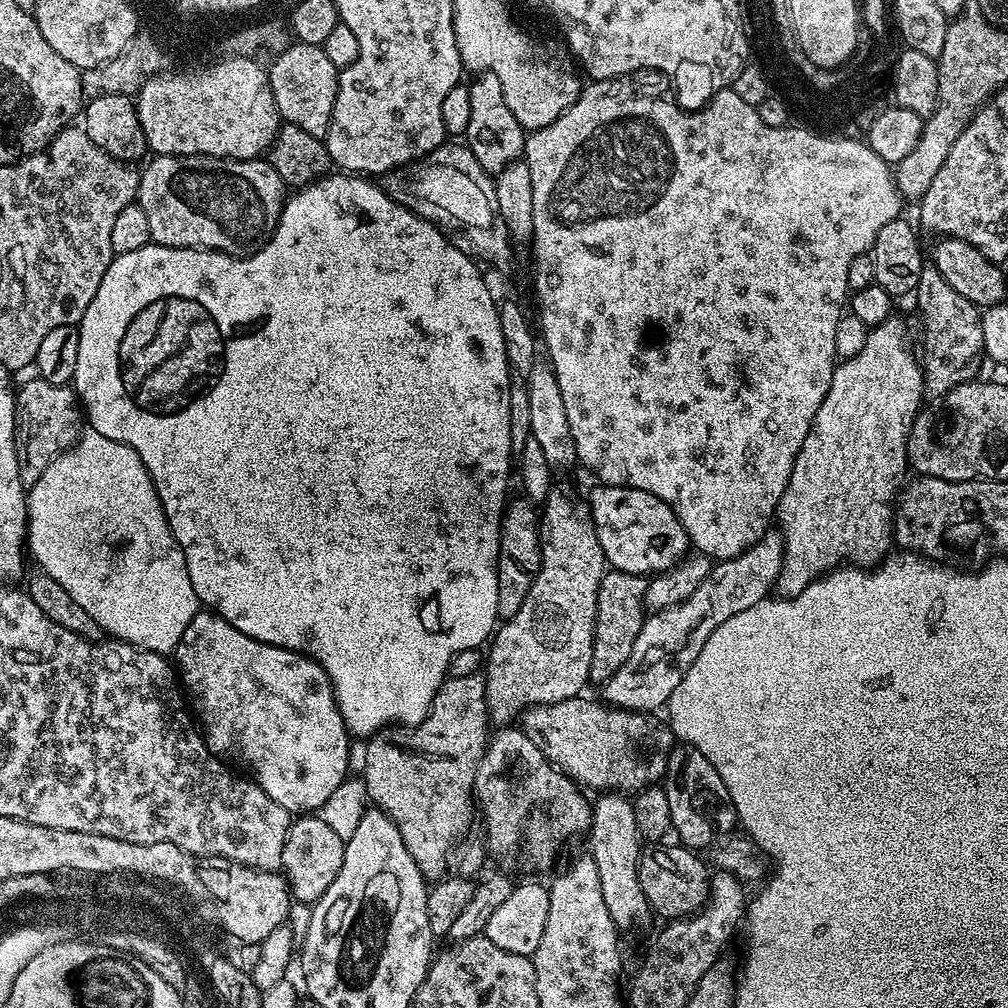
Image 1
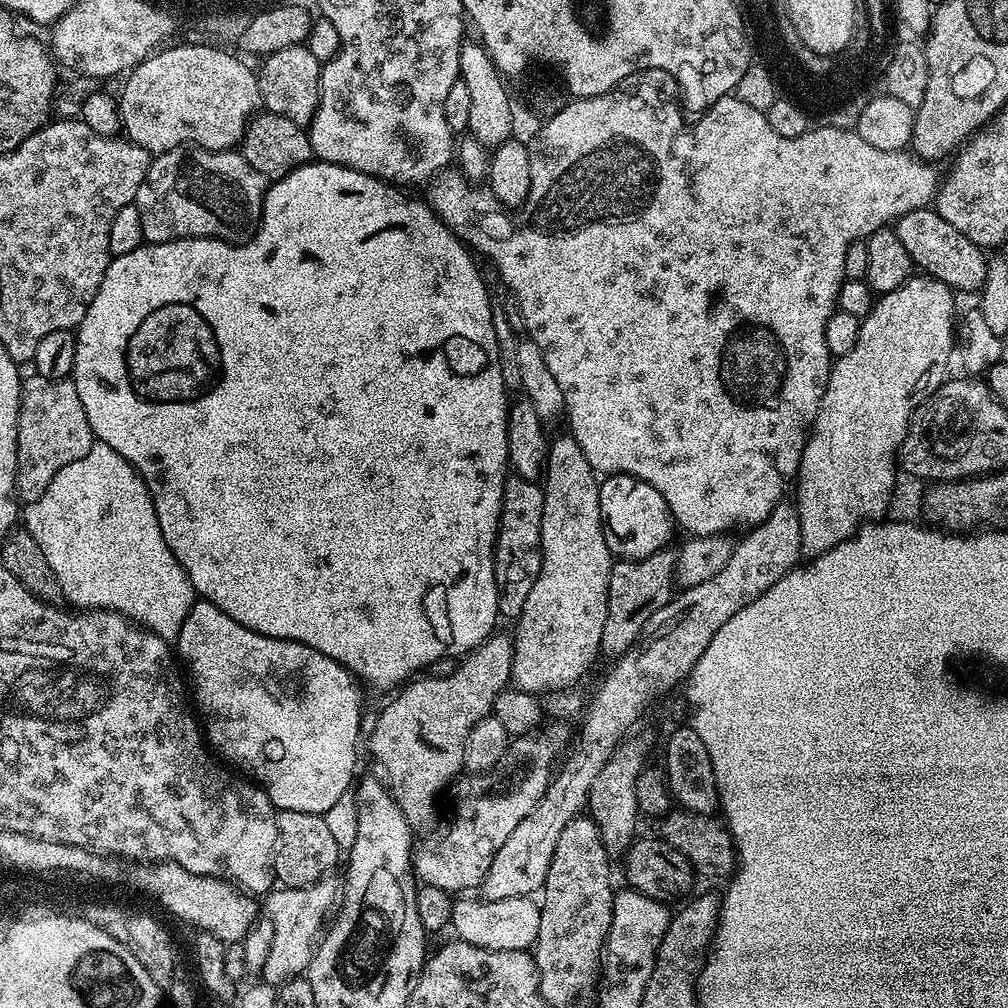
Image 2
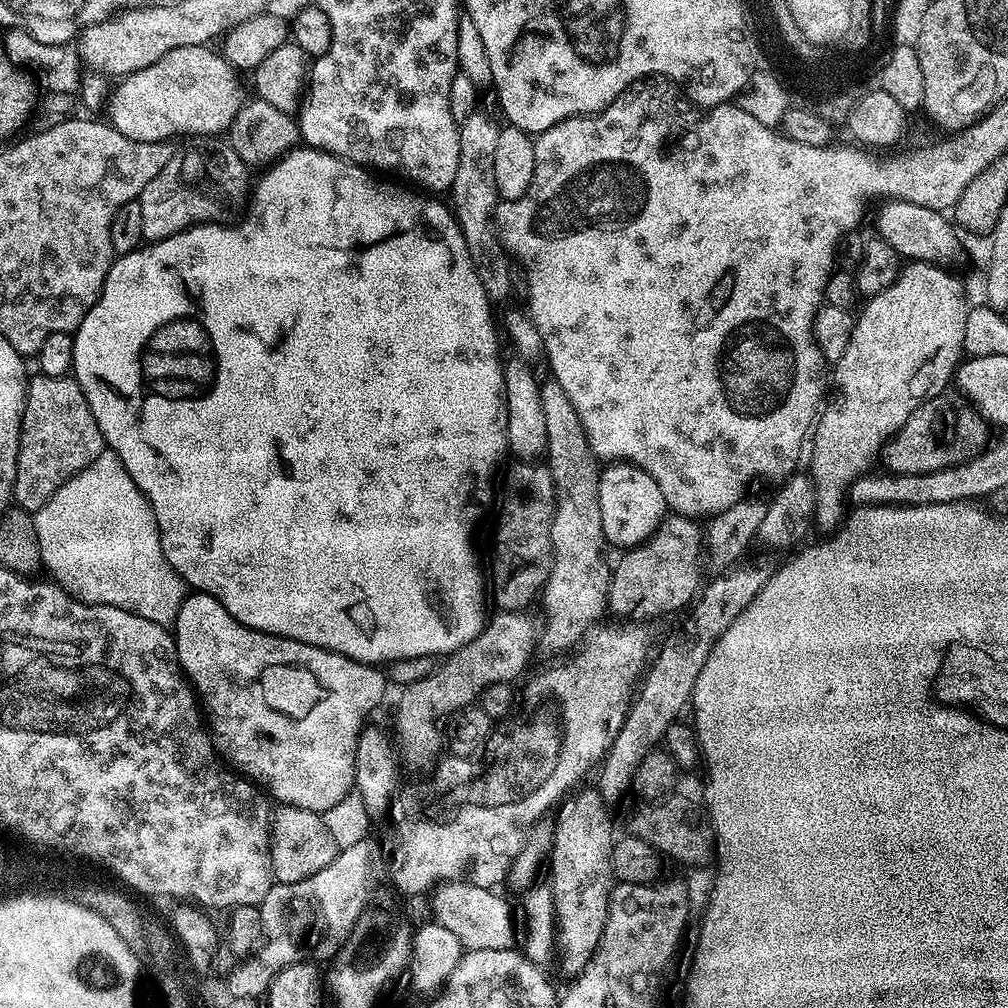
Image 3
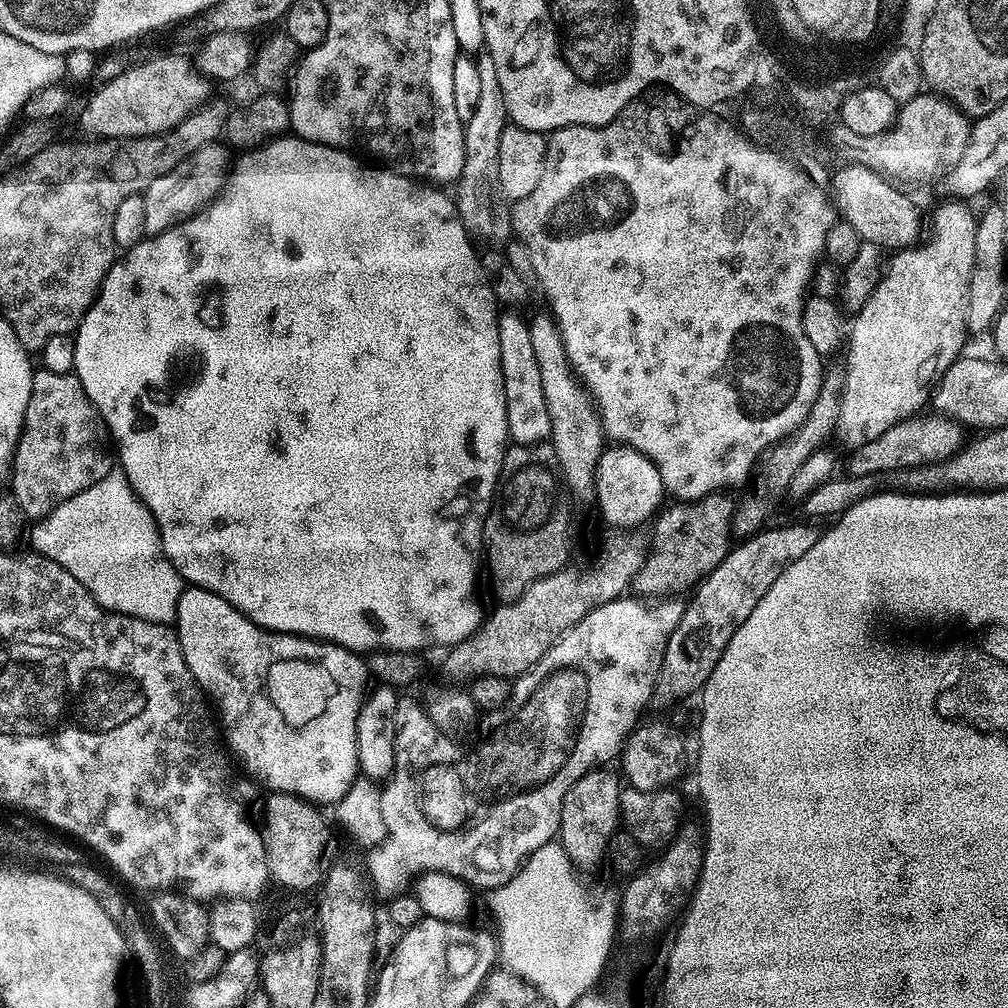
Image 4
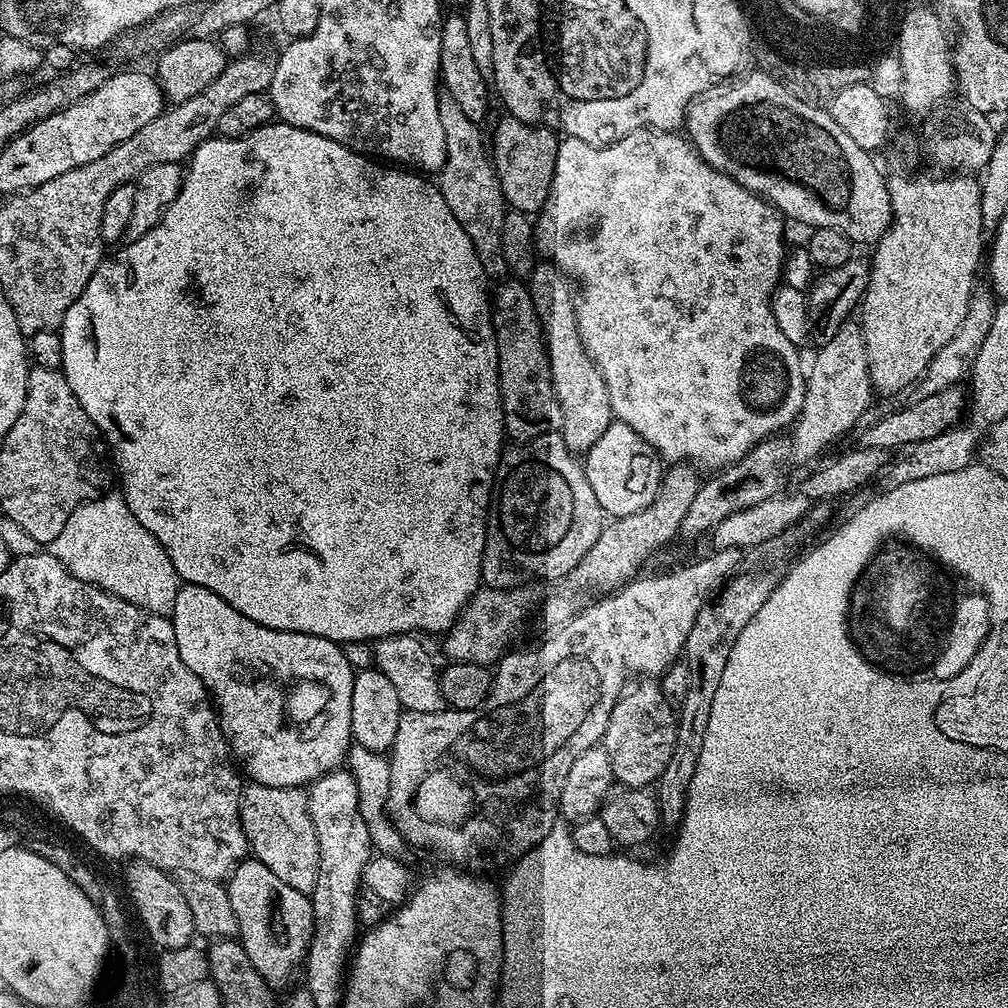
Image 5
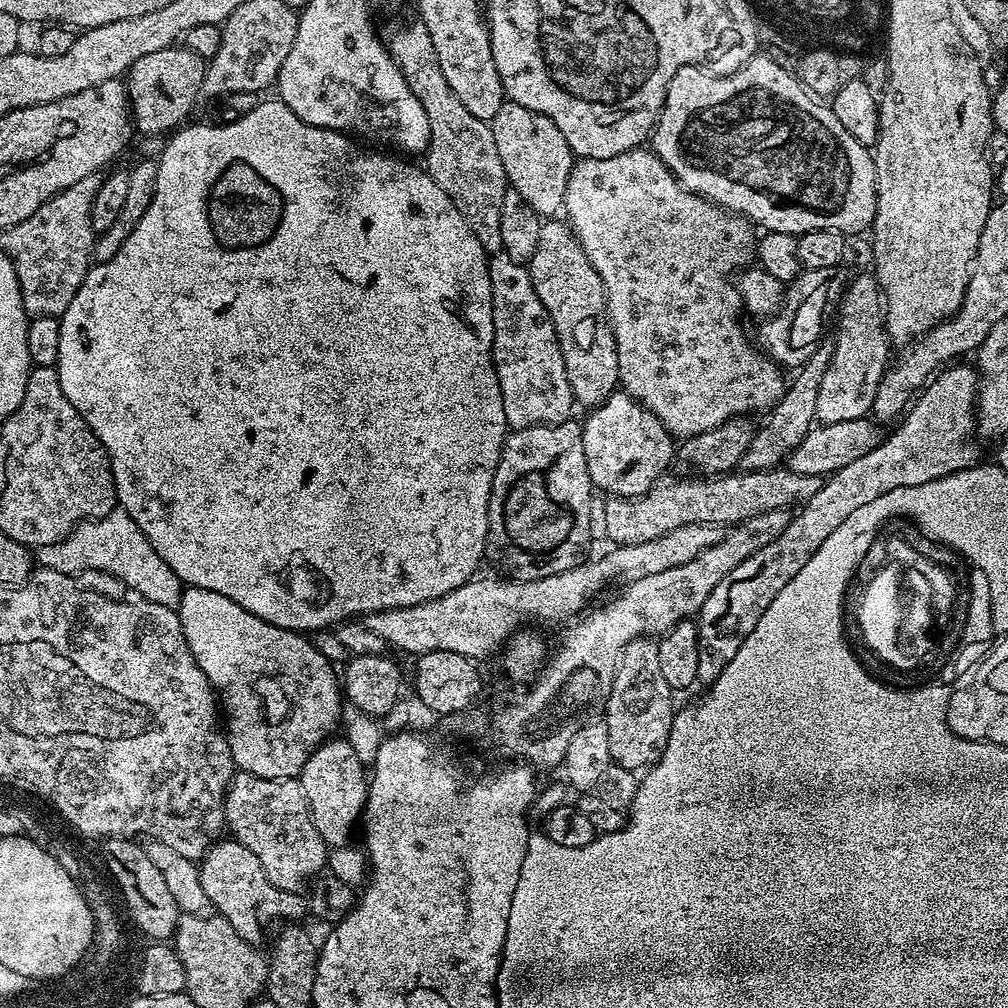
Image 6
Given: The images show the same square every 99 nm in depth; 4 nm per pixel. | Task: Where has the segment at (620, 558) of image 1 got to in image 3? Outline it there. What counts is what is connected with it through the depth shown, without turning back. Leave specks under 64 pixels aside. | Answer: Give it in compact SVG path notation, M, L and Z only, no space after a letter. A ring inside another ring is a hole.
M623 462L609 463L601 471L598 498L602 506L604 539L609 545L617 544L620 550L634 548L652 537L669 511L658 482L654 482L646 470Z

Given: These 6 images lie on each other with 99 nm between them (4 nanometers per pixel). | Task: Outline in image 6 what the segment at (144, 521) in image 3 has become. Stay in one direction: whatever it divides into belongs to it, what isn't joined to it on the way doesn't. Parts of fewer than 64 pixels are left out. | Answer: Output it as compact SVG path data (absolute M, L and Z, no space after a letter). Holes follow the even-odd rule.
M119 506L113 508L108 516L85 520L73 528L59 544L35 549L34 556L41 565L51 566L59 572L105 572L150 602L158 602L167 608L180 607L182 582L178 574L174 574L174 570L170 570L170 566L158 558L158 550L150 546L146 534L138 530L134 518L130 518L130 514L126 514Z

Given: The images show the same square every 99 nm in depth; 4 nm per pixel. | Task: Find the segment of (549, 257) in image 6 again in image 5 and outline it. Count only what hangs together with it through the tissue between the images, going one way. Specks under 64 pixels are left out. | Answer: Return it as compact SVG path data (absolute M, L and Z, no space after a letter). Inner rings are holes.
M540 262L531 276L527 277L526 283L534 298L534 310L538 310L538 318L542 322L552 385L562 406L560 432L570 451L574 454L586 454L594 446L594 442L598 442L598 438L606 434L606 430L614 423L614 417L606 378L590 358L590 354L586 354L586 346L582 346L582 334L578 334L578 296L574 291L573 281L555 264Z

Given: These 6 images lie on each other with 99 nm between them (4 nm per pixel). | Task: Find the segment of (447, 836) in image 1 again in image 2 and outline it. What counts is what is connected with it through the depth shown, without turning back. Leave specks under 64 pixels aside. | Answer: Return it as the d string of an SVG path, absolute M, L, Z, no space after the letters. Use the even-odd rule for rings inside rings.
M493 634L483 644L473 648L457 663L454 674L446 678L428 676L405 683L396 696L380 712L372 733L367 733L368 752L376 763L375 771L380 780L391 789L393 798L400 807L412 830L428 828L436 820L436 799L440 791L447 789L465 771L468 736L479 720L492 712L496 695L509 687L512 674L512 641L506 635Z

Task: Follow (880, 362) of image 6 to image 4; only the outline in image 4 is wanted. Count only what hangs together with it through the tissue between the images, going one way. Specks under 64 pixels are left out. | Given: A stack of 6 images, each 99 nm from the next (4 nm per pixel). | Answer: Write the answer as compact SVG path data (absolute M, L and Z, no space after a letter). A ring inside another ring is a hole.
M825 371L822 383L818 390L818 398L814 398L814 406L810 406L810 414L794 429L789 436L785 436L779 444L774 444L762 453L754 465L754 480L764 490L758 491L754 496L740 500L736 507L735 517L732 519L732 531L735 537L747 539L761 531L774 502L789 491L794 474L801 469L802 464L814 452L829 443L831 436L837 435L840 426L841 408L845 393L845 373Z

